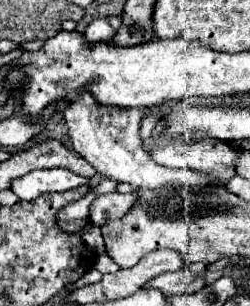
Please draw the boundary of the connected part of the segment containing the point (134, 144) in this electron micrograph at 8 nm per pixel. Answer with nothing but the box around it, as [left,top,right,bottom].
[63,91,209,189]

